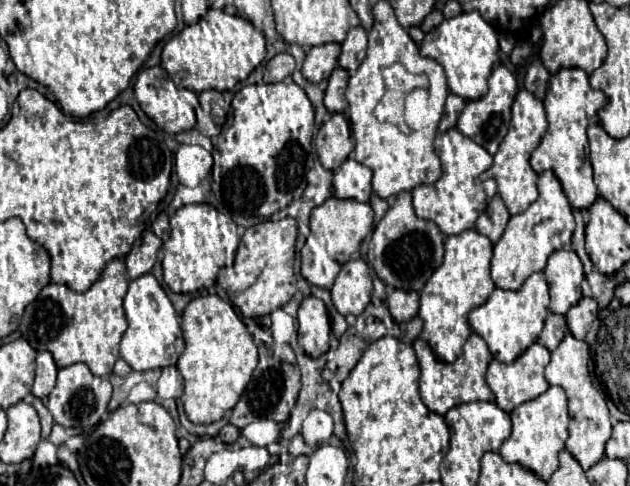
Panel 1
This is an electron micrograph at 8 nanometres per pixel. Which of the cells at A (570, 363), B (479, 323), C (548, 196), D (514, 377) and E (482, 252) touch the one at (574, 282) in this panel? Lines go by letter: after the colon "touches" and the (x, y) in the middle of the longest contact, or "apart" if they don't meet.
A: apart
B: touches (548, 291)
C: touches (552, 253)
D: apart
E: apart

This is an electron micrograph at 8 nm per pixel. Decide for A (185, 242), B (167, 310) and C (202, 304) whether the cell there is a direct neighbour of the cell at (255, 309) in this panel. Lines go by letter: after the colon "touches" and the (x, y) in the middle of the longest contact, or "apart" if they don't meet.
A: touches (233, 260)
B: apart
C: touches (234, 307)

